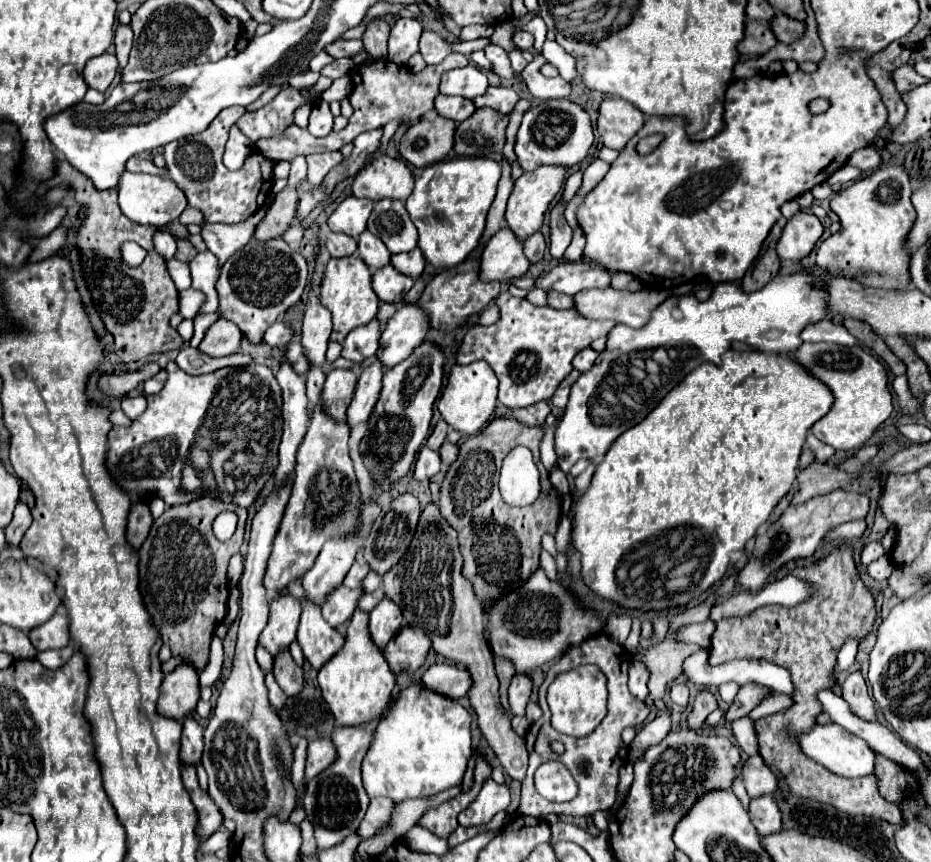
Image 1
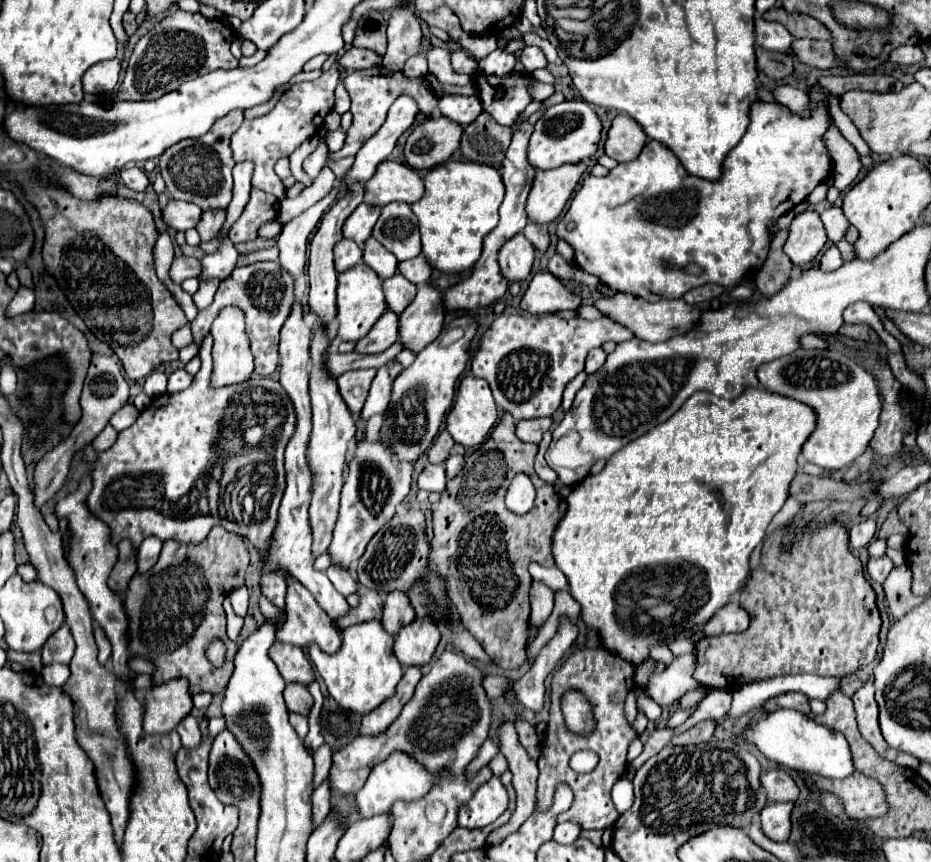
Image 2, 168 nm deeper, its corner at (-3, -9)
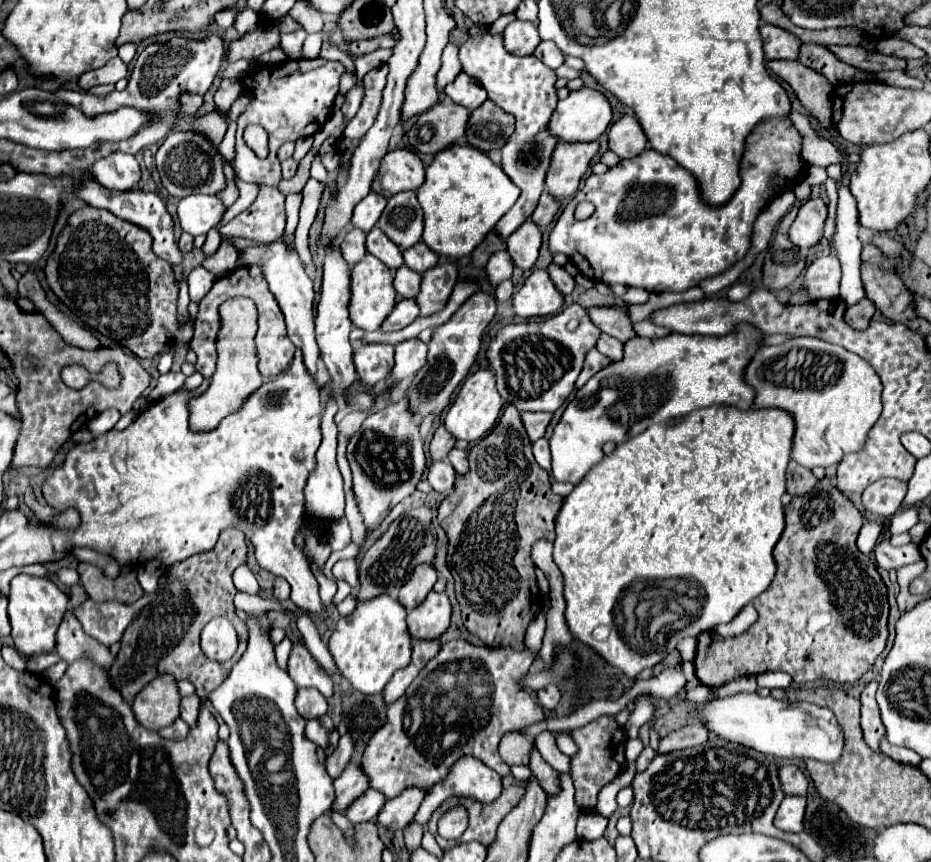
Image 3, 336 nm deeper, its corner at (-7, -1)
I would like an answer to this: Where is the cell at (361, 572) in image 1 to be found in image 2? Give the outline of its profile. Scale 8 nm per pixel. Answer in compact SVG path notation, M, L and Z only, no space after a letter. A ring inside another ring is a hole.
M329 567L329 569L327 569L327 577L329 577L331 583L335 585L335 589L337 589L339 593L343 593L345 597L349 597L349 595L353 595L353 593L357 591L357 581L351 577L349 571L343 571L343 569L339 569L339 567Z

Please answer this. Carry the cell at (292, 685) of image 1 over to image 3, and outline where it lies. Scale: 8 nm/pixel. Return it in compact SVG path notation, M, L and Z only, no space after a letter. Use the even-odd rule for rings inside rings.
M299 689L297 699L295 699L295 707L297 707L299 715L303 715L305 719L319 719L329 709L325 697L315 689Z

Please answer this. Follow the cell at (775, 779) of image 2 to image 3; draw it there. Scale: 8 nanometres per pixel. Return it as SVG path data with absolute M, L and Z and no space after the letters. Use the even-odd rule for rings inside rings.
M785 765L779 769L779 779L783 783L785 795L807 795L807 777L795 765Z

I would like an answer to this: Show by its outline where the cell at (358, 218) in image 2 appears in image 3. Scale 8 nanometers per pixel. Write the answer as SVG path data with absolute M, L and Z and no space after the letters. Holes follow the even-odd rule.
M369 193L361 203L357 203L355 211L353 211L353 227L361 229L361 231L371 231L373 225L377 223L377 219L381 217L383 209L387 205L387 199L379 193Z

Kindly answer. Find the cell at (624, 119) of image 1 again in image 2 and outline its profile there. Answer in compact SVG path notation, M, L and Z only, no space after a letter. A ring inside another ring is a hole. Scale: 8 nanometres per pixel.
M617 115L607 133L605 153L619 163L633 161L641 153L645 141L647 141L647 135L639 127L639 123L635 123L635 119L627 115Z

